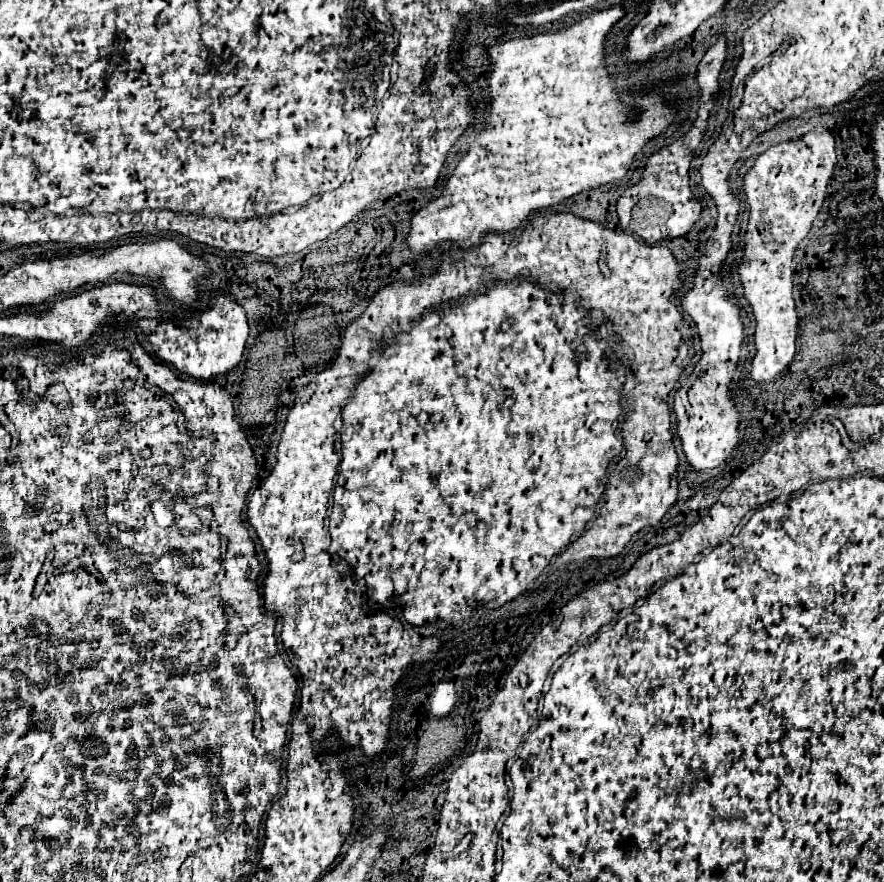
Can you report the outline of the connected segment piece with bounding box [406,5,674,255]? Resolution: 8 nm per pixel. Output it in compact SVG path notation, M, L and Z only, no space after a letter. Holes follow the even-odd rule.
M614 5L556 33L508 41L502 53L494 53L495 59L491 59L495 65L492 65L489 75L493 72L494 75L502 75L502 79L492 75L490 81L492 117L488 119L486 129L470 145L466 157L454 169L442 195L412 217L410 233L406 237L412 253L430 255L442 243L458 245L464 251L472 245L480 245L486 233L512 231L532 211L558 205L562 199L580 191L616 183L632 167L632 159L644 143L666 131L674 113L660 97L634 97L632 101L632 95L608 83L608 73L602 63L604 37L622 17L624 9ZM632 105L642 109L636 123L630 123L628 119Z

